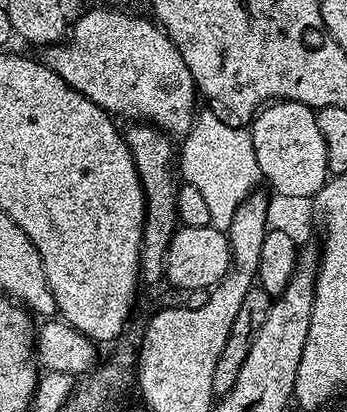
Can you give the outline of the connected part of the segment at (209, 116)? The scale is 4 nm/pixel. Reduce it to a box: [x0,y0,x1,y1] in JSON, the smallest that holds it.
[179,110,261,232]

